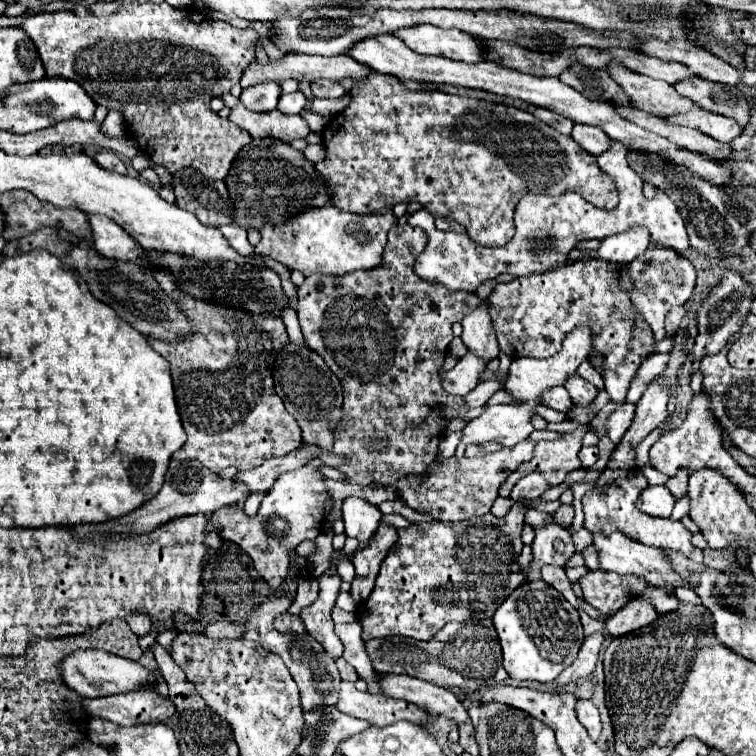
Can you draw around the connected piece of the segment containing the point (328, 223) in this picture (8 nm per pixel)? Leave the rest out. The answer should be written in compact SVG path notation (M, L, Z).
M336 206L308 208L308 212L300 212L300 216L292 216L284 224L264 224L260 230L262 240L254 246L254 252L270 256L290 270L300 270L304 276L370 270L380 266L386 234L394 224L396 216L388 208L372 214L344 212Z

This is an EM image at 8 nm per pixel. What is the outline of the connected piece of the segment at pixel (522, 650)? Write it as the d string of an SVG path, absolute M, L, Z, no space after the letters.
M524 582L496 610L494 628L500 638L504 668L514 680L552 682L570 666L584 642L578 610L546 582Z

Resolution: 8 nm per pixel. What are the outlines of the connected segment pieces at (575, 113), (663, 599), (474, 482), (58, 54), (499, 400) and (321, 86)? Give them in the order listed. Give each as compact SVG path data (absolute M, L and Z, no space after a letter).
M372 36L372 40L364 40L360 44L356 44L356 48L352 48L352 52L346 52L348 56L352 56L356 62L362 62L366 66L370 66L372 70L380 72L380 74L390 74L396 76L398 80L418 80L418 82L436 82L436 84L452 84L452 86L464 86L464 88L478 88L478 90L486 90L492 94L500 94L500 96L510 96L510 98L518 98L524 100L528 104L552 110L556 114L562 114L566 118L570 118L576 124L590 124L590 126L598 126L602 128L612 140L618 140L634 150L644 150L650 154L660 154L668 160L672 160L678 168L680 164L684 168L688 168L690 172L694 172L696 176L718 184L718 186L738 186L732 178L730 172L716 164L710 158L704 158L698 152L690 152L684 148L678 148L674 142L670 142L668 138L662 138L654 132L648 132L624 118L618 116L618 112L614 110L612 104L608 102L592 102L588 98L584 98L580 92L576 92L574 88L562 84L558 78L540 78L540 76L530 76L518 70L510 70L510 68L502 68L496 62L476 62L476 64L466 64L466 62L456 62L456 60L448 60L442 56L422 56L412 52L402 40L398 40L396 36Z
M648 586L644 592L640 592L638 598L650 602L660 616L662 616L662 614L668 614L668 612L676 612L676 608L680 608L680 600L678 600L674 594L668 594L668 592L664 592L664 590L650 588L650 586Z
M522 440L512 448L500 448L482 458L446 458L432 462L424 476L406 476L400 478L396 484L400 498L414 510L432 514L440 522L458 522L468 520L472 516L484 516L490 512L494 500L498 498L500 484L514 472L520 464L532 460L536 442Z
M130 2L110 16L94 16L92 12L86 18L80 18L74 12L28 16L22 30L36 44L46 76L76 80L96 104L120 112L130 136L138 142L140 152L152 162L164 166L170 174L190 166L208 180L226 180L234 158L252 140L248 132L212 112L210 100L230 92L234 82L240 80L244 68L256 60L256 48L262 46L264 38L272 40L270 22L266 22L266 26L264 22L252 22L252 26L240 30L230 22L212 18L194 8L180 10L166 2Z
M504 389L496 392L486 403L487 406L498 404L516 404L520 405L520 401L515 401Z
M316 80L310 84L310 88L316 98L334 100L334 98L342 98L346 94L346 90L338 82L332 82L332 80Z

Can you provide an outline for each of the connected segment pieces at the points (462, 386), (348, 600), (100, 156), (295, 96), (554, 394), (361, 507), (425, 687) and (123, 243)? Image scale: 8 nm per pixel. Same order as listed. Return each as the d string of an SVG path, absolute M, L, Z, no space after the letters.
M468 352L462 360L458 360L458 364L448 374L444 374L444 378L442 378L444 392L456 394L456 396L466 396L468 392L472 392L476 388L478 376L484 372L484 368L486 368L484 360Z
M340 592L336 599L336 606L347 612L357 611L357 603L352 598L350 592Z
M100 150L98 154L94 154L94 162L100 166L100 168L106 168L106 170L112 170L112 172L118 172L118 174L126 174L126 166L122 164L122 160L110 152L110 150Z
M292 92L292 94L282 94L278 102L278 110L284 114L300 114L306 104L306 98L302 92Z
M556 386L556 388L550 388L548 392L544 392L544 404L550 406L552 410L564 412L564 414L572 408L572 400L564 386Z
M346 498L342 504L342 518L346 524L346 536L364 542L378 530L382 512L362 498Z
M380 676L380 688L390 698L400 698L412 702L420 708L426 708L434 716L448 716L456 724L470 722L468 712L462 702L448 690L428 684L424 680L416 680L412 676Z
M92 214L90 226L94 234L94 246L102 256L124 260L124 262L134 262L142 256L144 252L142 246L110 218Z

